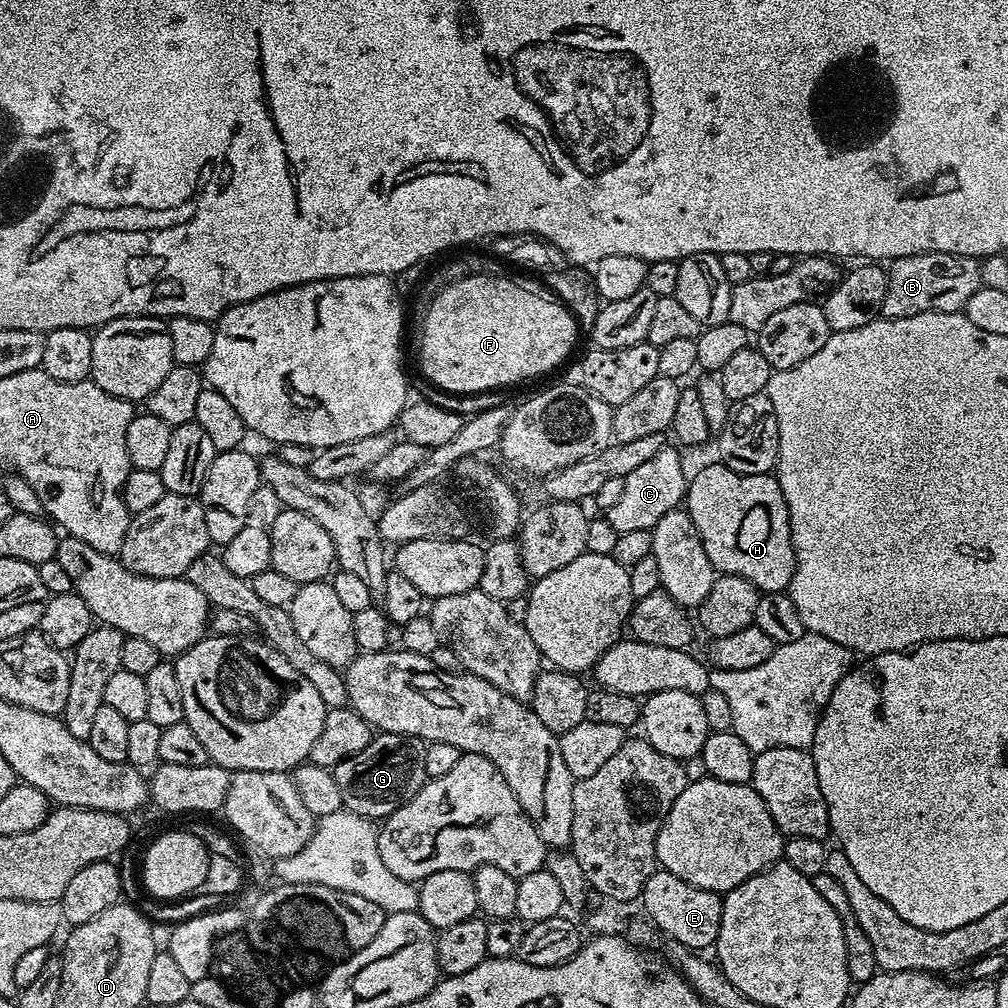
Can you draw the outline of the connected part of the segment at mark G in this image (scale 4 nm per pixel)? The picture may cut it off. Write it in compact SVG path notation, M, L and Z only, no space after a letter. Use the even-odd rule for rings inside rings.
M380 732L373 735L366 750L338 762L331 774L336 779L340 803L347 811L369 818L383 818L414 798L429 779L426 774L426 744L416 736Z

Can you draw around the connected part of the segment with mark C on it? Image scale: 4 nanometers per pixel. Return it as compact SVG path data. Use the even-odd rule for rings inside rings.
M666 446L654 454L642 466L630 470L630 474L624 477L622 494L618 497L618 502L614 506L606 509L606 518L610 526L618 533L626 530L646 530L652 531L652 527L658 522L658 518L670 514L670 510L681 507L686 500L686 489L689 477L684 476L684 460L672 449Z

